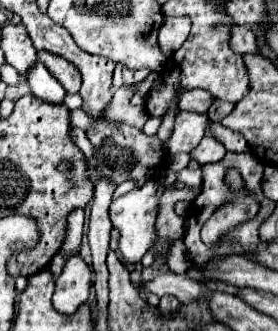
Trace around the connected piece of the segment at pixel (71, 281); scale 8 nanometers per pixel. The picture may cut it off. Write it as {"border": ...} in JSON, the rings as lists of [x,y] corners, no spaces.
{"border":[[[80,255],[70,257],[64,265],[62,275],[56,279],[56,291],[52,297],[52,305],[62,315],[72,315],[90,293],[92,271],[84,263]]]}

